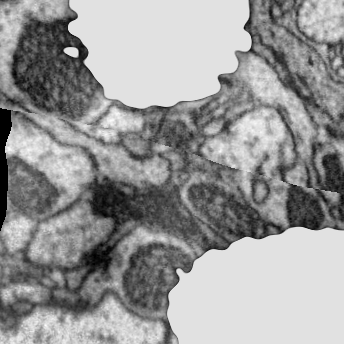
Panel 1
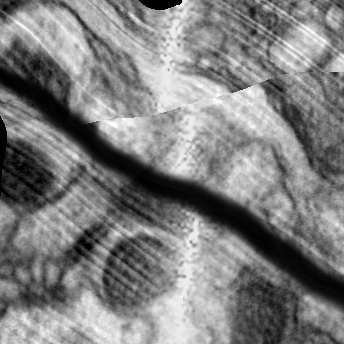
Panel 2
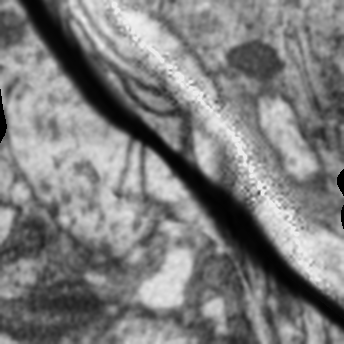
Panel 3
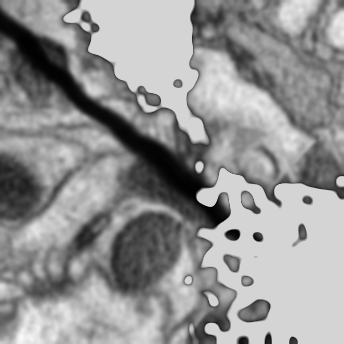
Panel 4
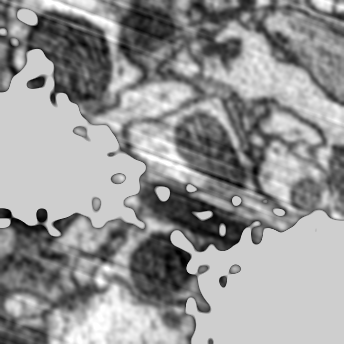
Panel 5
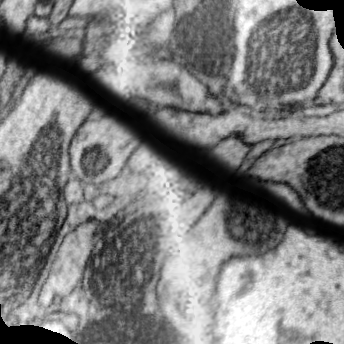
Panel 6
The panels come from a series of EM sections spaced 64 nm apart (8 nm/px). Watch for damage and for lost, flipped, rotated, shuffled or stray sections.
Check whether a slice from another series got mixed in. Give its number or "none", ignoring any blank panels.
3

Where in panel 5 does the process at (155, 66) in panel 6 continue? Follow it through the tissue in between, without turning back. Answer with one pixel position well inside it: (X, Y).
(186, 66)

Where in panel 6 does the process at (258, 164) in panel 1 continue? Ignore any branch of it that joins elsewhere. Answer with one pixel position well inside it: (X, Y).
(101, 146)

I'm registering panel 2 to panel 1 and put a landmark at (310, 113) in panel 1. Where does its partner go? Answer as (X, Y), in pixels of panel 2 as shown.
(303, 149)

